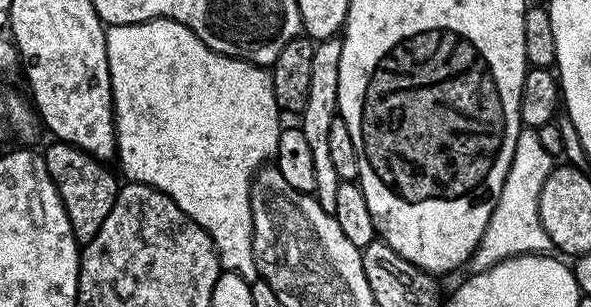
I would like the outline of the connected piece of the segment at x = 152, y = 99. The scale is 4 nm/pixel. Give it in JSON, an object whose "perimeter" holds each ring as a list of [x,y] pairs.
{"perimeter":[[[149,20],[132,26],[109,26],[106,29],[106,45],[108,46],[110,89],[114,99],[114,129],[118,139],[116,164],[122,167],[121,175],[123,177],[126,175],[127,181],[146,184],[150,188],[164,193],[172,202],[176,202],[176,206],[180,206],[180,210],[184,210],[184,214],[188,214],[188,218],[192,218],[210,235],[214,248],[218,252],[219,265],[225,271],[235,272],[240,278],[251,282],[259,279],[256,258],[252,250],[250,182],[253,180],[255,172],[273,157],[284,127],[283,121],[278,121],[280,109],[276,102],[276,94],[272,94],[272,78],[269,71],[261,64],[250,64],[247,60],[237,60],[204,46],[204,42],[200,42],[200,38],[196,38],[196,34],[192,34],[192,30],[188,30],[188,26],[175,20]]]}

